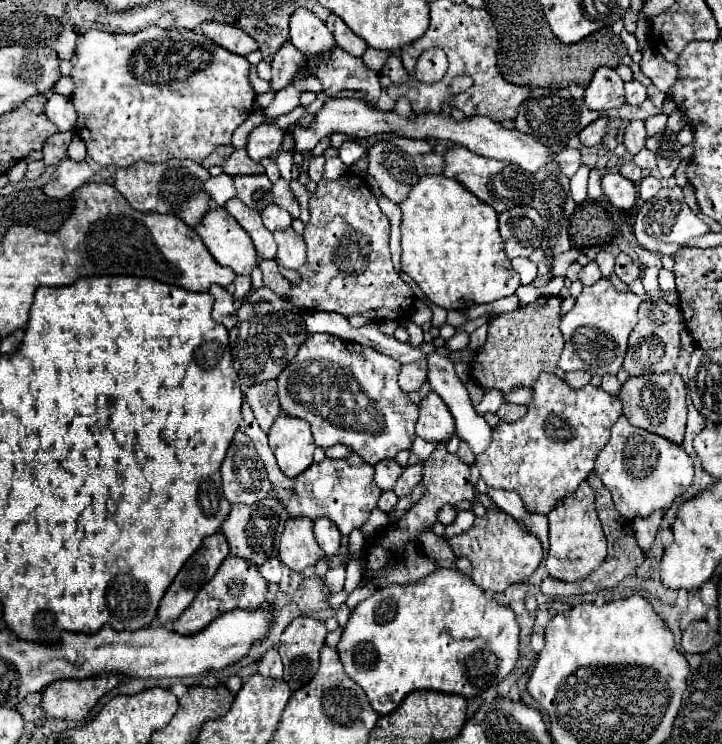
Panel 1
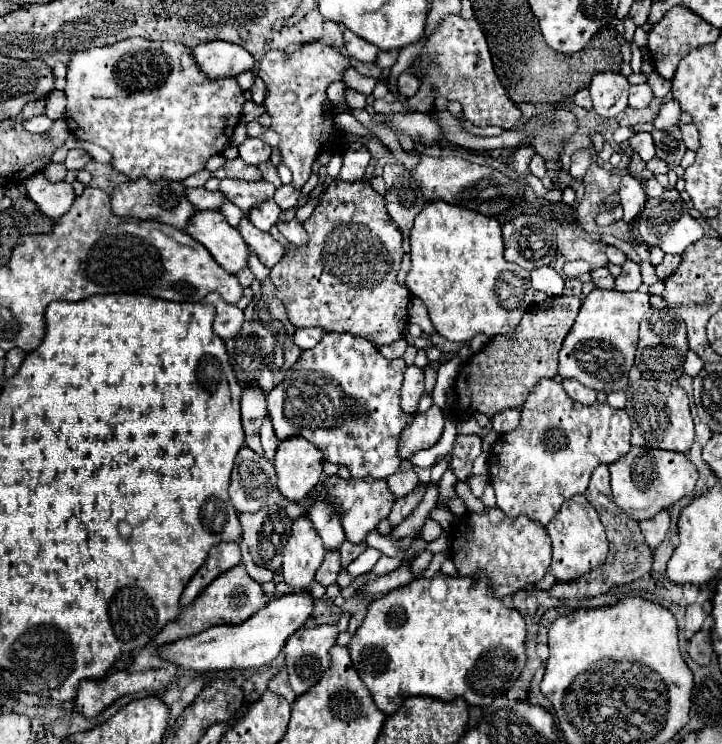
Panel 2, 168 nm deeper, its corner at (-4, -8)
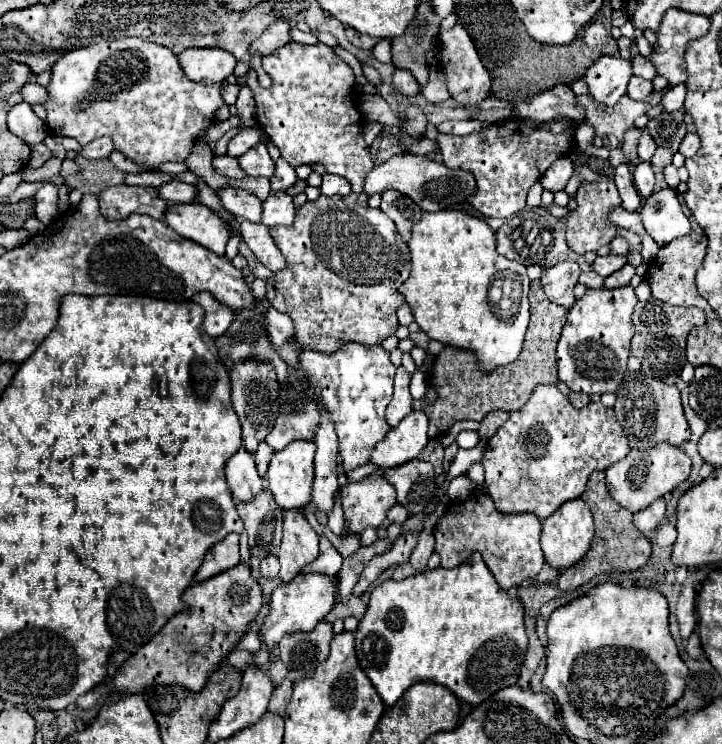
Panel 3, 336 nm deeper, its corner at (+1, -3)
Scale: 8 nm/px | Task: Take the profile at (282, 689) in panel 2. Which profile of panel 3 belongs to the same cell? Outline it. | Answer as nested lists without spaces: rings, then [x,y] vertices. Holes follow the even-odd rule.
[[[284,678],[284,682],[274,688],[268,708],[272,708],[272,712],[276,712],[276,714],[284,714],[290,696],[292,696],[292,682],[288,678]]]

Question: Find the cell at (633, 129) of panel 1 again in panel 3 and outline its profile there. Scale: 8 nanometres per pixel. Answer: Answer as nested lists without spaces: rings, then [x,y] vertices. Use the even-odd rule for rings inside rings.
[[[644,130],[642,136],[640,136],[640,142],[638,142],[638,156],[640,156],[640,160],[642,162],[648,162],[652,158],[654,150],[656,150],[656,144],[654,144],[652,136]]]

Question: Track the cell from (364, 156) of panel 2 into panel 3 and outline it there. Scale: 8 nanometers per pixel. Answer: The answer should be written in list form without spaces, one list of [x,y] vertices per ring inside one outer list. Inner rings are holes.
[[[324,174],[320,192],[322,192],[322,194],[328,194],[328,196],[332,196],[332,194],[346,196],[346,194],[350,192],[350,184],[348,184],[346,178],[342,178],[342,176],[336,176],[336,174]]]

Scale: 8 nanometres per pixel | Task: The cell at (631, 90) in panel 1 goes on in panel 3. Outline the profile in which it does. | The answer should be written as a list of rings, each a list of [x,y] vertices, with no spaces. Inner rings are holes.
[[[632,76],[628,82],[628,96],[632,100],[646,100],[652,94],[652,82]]]

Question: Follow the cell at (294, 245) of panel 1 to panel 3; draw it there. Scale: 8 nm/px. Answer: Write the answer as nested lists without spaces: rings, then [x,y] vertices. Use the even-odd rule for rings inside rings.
[[[272,192],[268,196],[268,200],[264,202],[264,210],[262,210],[262,222],[268,228],[276,228],[276,226],[292,226],[294,224],[294,202],[292,196],[286,192]]]

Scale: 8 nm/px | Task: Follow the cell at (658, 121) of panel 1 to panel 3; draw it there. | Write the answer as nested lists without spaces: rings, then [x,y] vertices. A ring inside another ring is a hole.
[[[680,84],[680,86],[672,86],[672,88],[664,90],[664,92],[662,92],[662,100],[660,100],[664,112],[680,110],[682,104],[684,104],[684,96],[686,96],[686,88],[684,88],[684,84]]]

